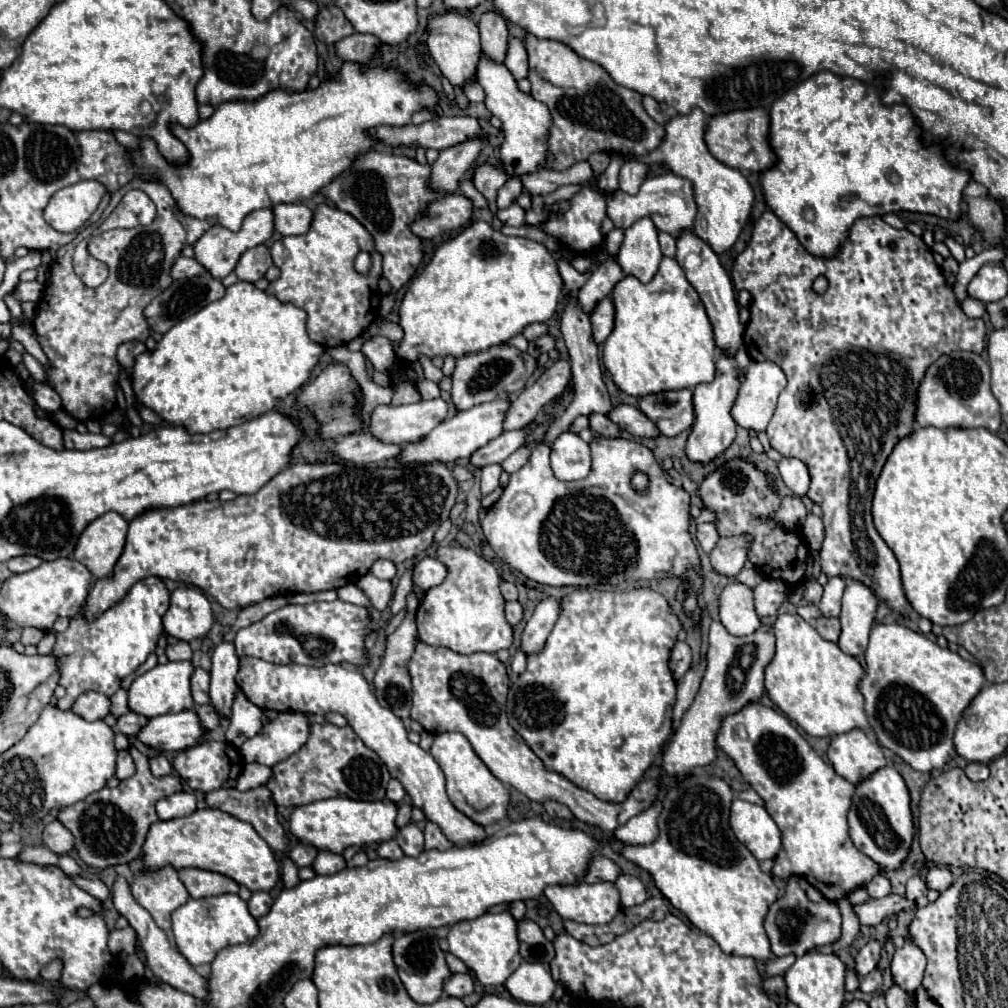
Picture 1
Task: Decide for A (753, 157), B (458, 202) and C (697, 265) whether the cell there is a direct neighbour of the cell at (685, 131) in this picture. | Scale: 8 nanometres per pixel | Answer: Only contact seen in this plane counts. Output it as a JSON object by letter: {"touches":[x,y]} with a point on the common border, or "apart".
{"A":{"touches":[713,154]},"B":"apart","C":{"touches":[705,241]}}

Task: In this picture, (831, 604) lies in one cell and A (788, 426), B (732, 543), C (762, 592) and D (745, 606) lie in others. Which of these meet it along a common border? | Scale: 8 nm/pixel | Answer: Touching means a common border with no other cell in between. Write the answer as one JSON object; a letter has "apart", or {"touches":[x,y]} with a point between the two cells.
{"A":{"touches":[838,576]},"B":"apart","C":"apart","D":"apart"}

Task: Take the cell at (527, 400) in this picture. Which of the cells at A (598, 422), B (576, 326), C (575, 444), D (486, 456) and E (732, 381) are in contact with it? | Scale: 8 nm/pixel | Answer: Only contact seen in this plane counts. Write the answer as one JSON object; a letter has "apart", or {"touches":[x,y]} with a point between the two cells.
{"A":"apart","B":{"touches":[570,369]},"C":"apart","D":{"touches":[519,428]},"E":"apart"}

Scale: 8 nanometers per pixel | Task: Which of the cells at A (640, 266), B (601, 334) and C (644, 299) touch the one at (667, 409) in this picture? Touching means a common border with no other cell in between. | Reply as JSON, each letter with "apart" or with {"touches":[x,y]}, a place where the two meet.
{"A":"apart","B":"apart","C":{"touches":[665,390]}}

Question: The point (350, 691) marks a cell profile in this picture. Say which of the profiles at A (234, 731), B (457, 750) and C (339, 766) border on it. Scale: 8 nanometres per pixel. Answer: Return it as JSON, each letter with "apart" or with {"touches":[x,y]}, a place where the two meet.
{"A":{"touches":[249,699]},"B":{"touches":[449,798]},"C":{"touches":[371,749]}}

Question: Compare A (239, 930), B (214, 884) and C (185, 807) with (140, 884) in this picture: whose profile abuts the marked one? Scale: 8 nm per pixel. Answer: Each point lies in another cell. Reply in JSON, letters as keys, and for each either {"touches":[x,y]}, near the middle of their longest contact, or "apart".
{"A":{"touches":[172,913]},"B":{"touches":[183,884]},"C":"apart"}

